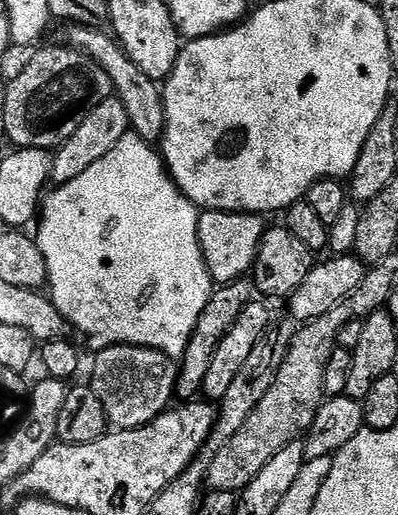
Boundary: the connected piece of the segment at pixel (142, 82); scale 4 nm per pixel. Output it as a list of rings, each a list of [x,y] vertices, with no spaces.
[[[71,25],[68,30],[67,37],[71,40],[68,42],[79,52],[94,58],[109,75],[114,96],[118,97],[127,112],[130,132],[136,133],[143,141],[158,142],[167,128],[167,108],[160,82],[145,75],[110,32],[102,28],[91,29],[87,25]]]

